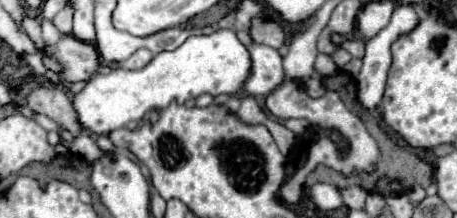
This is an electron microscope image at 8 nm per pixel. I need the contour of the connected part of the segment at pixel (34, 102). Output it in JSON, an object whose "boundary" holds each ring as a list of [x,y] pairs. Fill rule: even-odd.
{"boundary":[[[59,87],[33,89],[27,95],[27,103],[35,113],[43,113],[51,117],[55,123],[59,123],[61,127],[65,127],[67,131],[71,131],[73,137],[79,137],[79,133],[83,131],[77,111],[73,109],[71,99],[63,87],[61,89]]]}

